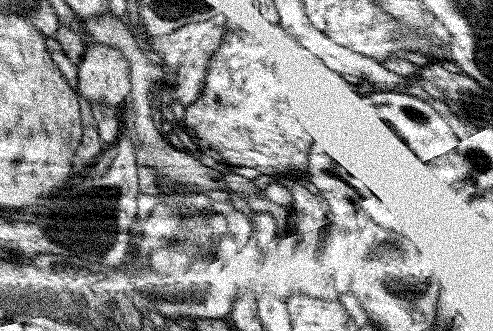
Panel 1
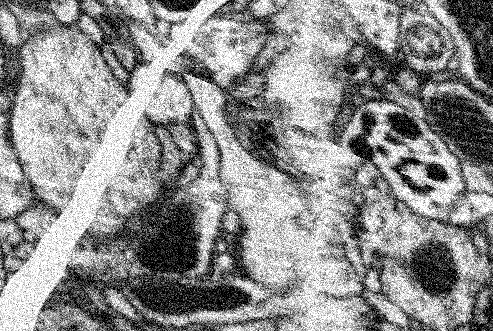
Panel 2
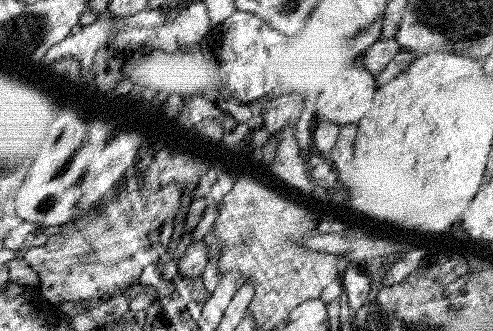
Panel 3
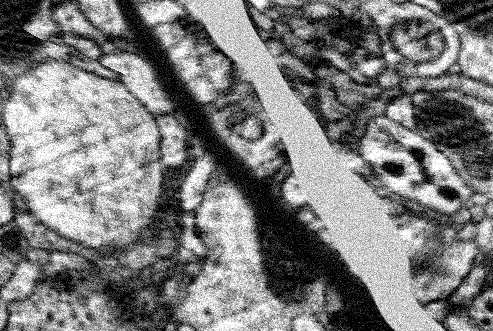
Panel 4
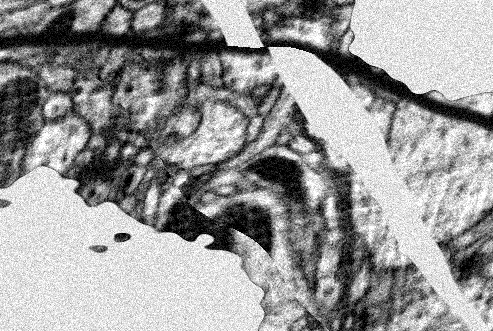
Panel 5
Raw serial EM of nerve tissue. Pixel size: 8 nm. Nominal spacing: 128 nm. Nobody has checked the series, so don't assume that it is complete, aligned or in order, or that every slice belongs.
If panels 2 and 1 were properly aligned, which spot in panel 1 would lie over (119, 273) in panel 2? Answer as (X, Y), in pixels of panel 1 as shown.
(39, 256)

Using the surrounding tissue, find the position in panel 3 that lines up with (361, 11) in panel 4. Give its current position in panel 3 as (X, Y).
(109, 40)

